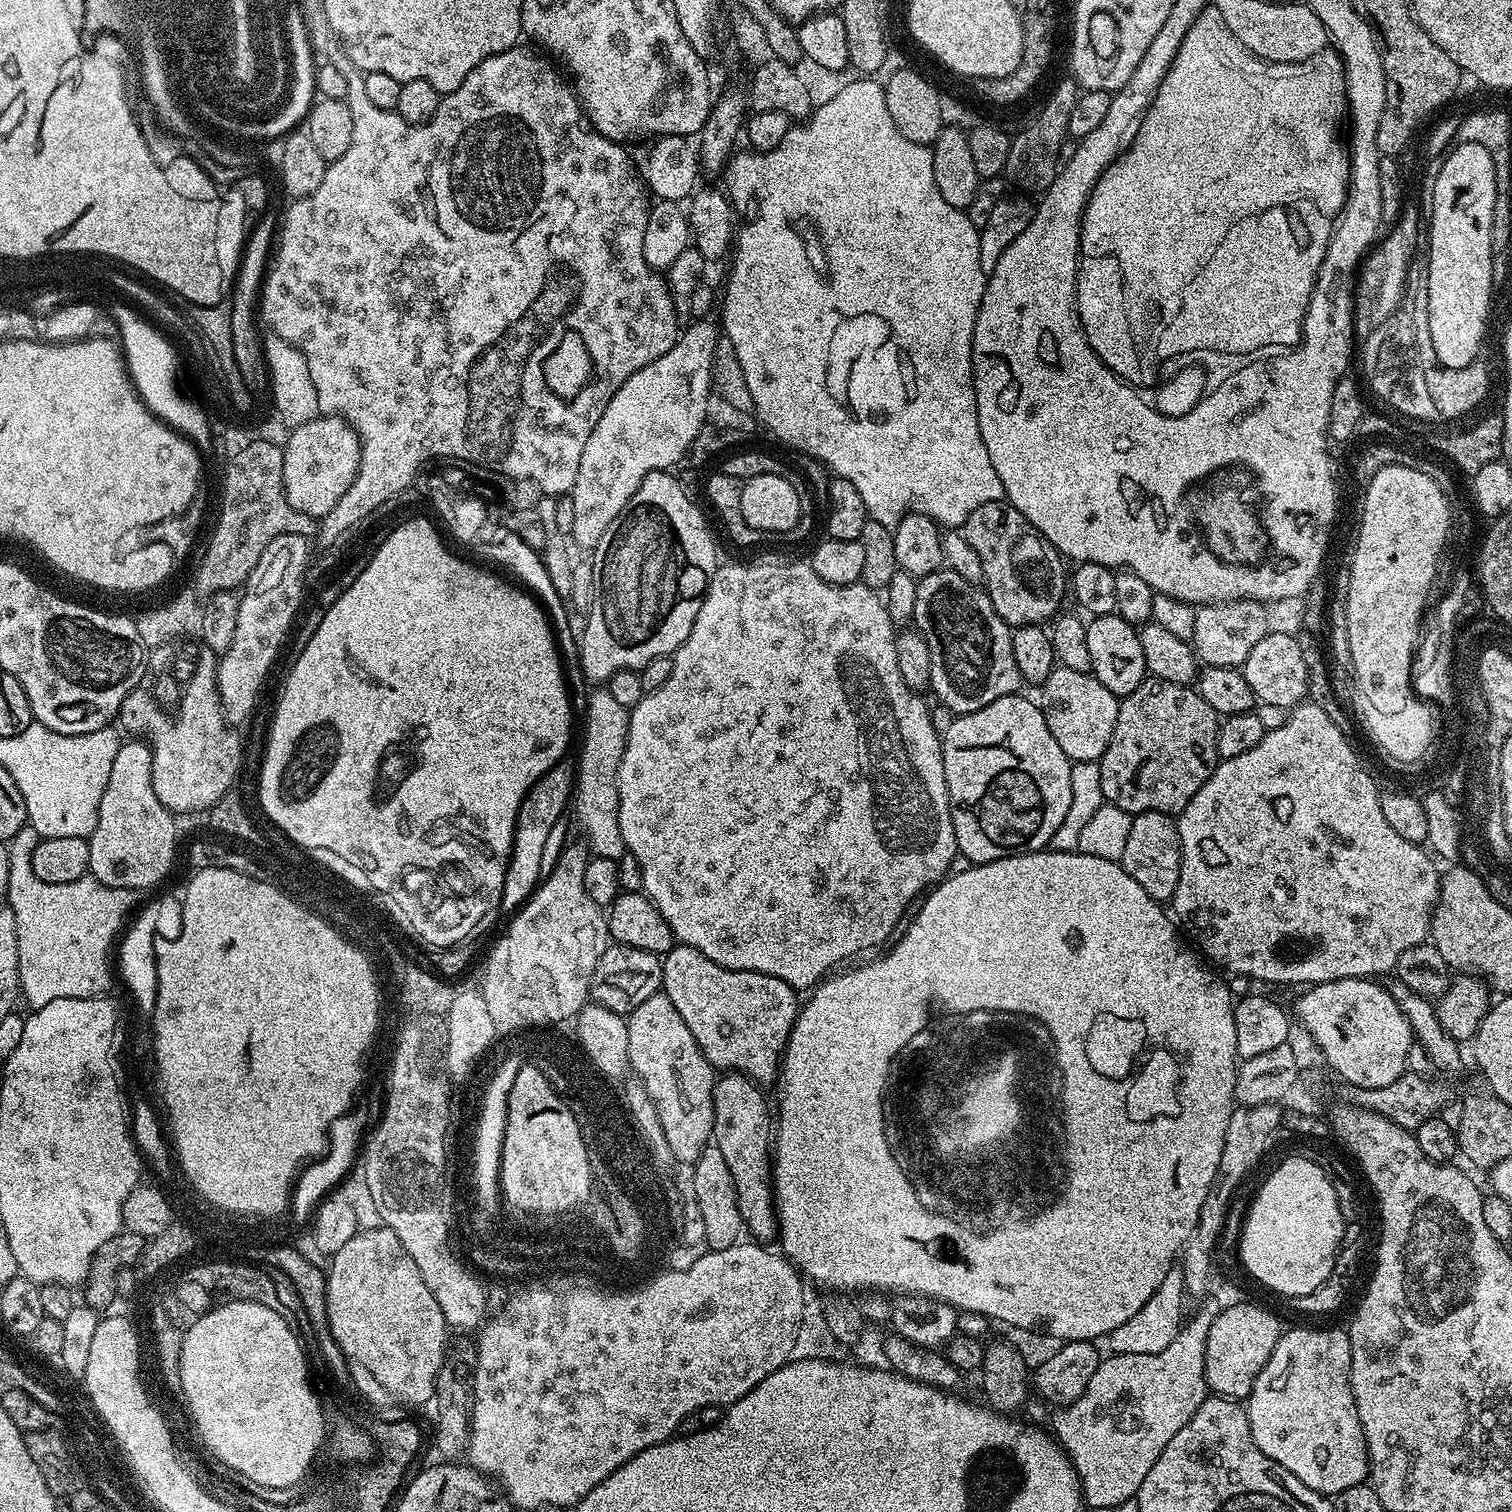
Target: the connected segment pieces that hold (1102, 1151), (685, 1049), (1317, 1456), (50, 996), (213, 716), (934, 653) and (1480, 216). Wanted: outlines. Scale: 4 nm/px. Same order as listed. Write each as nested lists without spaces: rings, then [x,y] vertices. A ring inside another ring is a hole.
[[[1041,850],[1026,852],[1022,856],[1007,856],[985,864],[974,864],[965,869],[965,872],[953,871],[923,897],[924,905],[913,918],[908,933],[881,960],[876,960],[873,964],[860,964],[841,976],[829,975],[811,989],[812,997],[805,1004],[803,1001],[796,1013],[796,1021],[788,1036],[788,1045],[784,1048],[778,1069],[778,1080],[781,1083],[780,1120],[778,1116],[774,1124],[774,1163],[770,1168],[778,1244],[784,1247],[783,1255],[801,1277],[808,1282],[813,1280],[820,1288],[833,1288],[836,1292],[843,1288],[881,1288],[888,1292],[893,1288],[896,1294],[941,1300],[942,1303],[952,1304],[959,1311],[974,1311],[987,1317],[989,1321],[1001,1320],[1004,1324],[1013,1324],[1017,1330],[1041,1328],[1060,1342],[1096,1342],[1099,1341],[1099,1336],[1101,1339],[1118,1330],[1122,1322],[1134,1318],[1134,1314],[1138,1314],[1138,1310],[1142,1310],[1142,1306],[1150,1302],[1150,1294],[1154,1294],[1154,1290],[1162,1286],[1162,1278],[1166,1278],[1168,1271],[1177,1263],[1182,1249],[1196,1230],[1202,1202],[1206,1202],[1206,1194],[1210,1194],[1210,1186],[1215,1182],[1218,1162],[1222,1158],[1222,1146],[1226,1142],[1226,1126],[1230,1126],[1230,1114],[1234,1107],[1238,1069],[1234,1038],[1234,995],[1211,972],[1211,967],[1203,968],[1196,961],[1197,953],[1180,941],[1181,933],[1173,917],[1167,911],[1164,913],[1158,901],[1115,860],[1088,857],[1079,851]]]
[[[657,994],[646,998],[646,1002],[642,1002],[633,1012],[627,1013],[628,1032],[636,1034],[636,1044],[642,1046],[646,1044],[648,1038],[648,1058],[652,1060],[644,1060],[638,1058],[630,1065],[631,1071],[635,1073],[640,1069],[640,1064],[658,1064],[656,1068],[650,1068],[642,1074],[662,1074],[656,1072],[660,1066],[664,1066],[664,1076],[670,1076],[678,1080],[678,1092],[682,1096],[680,1104],[684,1104],[684,1118],[686,1118],[686,1128],[680,1130],[684,1132],[684,1152],[679,1161],[681,1165],[692,1166],[699,1160],[705,1148],[709,1147],[710,1141],[713,1139],[712,1123],[714,1122],[714,1086],[718,1079],[717,1073],[714,1071],[712,1063],[704,1057],[702,1050],[698,1046],[698,1042],[694,1042],[694,1034],[690,1034],[690,1026],[686,1026],[686,1022],[682,1022],[682,1014],[678,1014],[678,1010],[674,1010],[674,1002],[670,1002],[670,998],[663,994]]]
[[[1343,1327],[1292,1328],[1289,1332],[1287,1329],[1276,1343],[1274,1354],[1270,1354],[1266,1366],[1258,1374],[1258,1378],[1252,1387],[1251,1394],[1246,1397],[1250,1434],[1254,1438],[1258,1450],[1262,1450],[1262,1454],[1266,1454],[1266,1458],[1274,1458],[1274,1462],[1278,1462],[1278,1466],[1290,1470],[1290,1474],[1294,1474],[1294,1478],[1298,1478],[1298,1482],[1310,1486],[1310,1490],[1319,1492],[1321,1496],[1327,1496],[1329,1498],[1335,1498],[1340,1492],[1349,1489],[1350,1486],[1358,1486],[1359,1484],[1365,1483],[1370,1476],[1370,1469],[1368,1467],[1368,1447],[1366,1446],[1366,1438],[1362,1430],[1362,1422],[1358,1418],[1358,1410],[1354,1402],[1352,1381],[1350,1379],[1351,1375],[1352,1359],[1350,1358],[1350,1338]]]
[[[25,826],[6,844],[9,854],[6,903],[14,914],[18,934],[22,1000],[32,1010],[54,1002],[54,998],[90,1000],[107,993],[104,991],[112,980],[114,984],[113,948],[129,919],[128,911],[138,898],[135,891],[104,885],[93,878],[61,884],[42,882],[32,865],[34,848],[41,838],[32,827]]]
[[[212,654],[205,655],[204,657],[201,655],[196,660],[196,673],[190,685],[190,691],[192,691],[192,736],[168,736],[171,734],[172,728],[168,725],[167,714],[164,713],[167,711],[151,691],[131,692],[122,702],[118,713],[119,727],[125,733],[127,733],[126,731],[133,732],[131,734],[133,737],[143,738],[151,748],[154,793],[158,796],[158,801],[162,802],[162,806],[168,808],[173,814],[179,814],[179,812],[198,814],[202,809],[212,807],[222,798],[224,788],[227,788],[233,773],[239,772],[245,763],[243,762],[244,748],[240,745],[239,734],[236,733],[239,731],[224,719],[224,710],[220,706],[220,692],[216,689],[217,657]]]
[[[947,566],[940,568],[939,571],[919,577],[918,598],[914,598],[914,614],[912,615],[912,619],[919,633],[924,636],[926,646],[929,647],[931,691],[936,691],[935,699],[939,701],[939,703],[946,705],[953,714],[977,712],[978,710],[982,710],[982,706],[990,706],[990,702],[994,702],[998,698],[1002,698],[1003,696],[1015,696],[1021,691],[1020,687],[1022,687],[1022,681],[1020,679],[1020,671],[1018,670],[1018,662],[1014,662],[1012,628],[994,610],[994,606],[990,602],[987,591],[985,591],[979,583],[968,581],[961,574],[955,573],[952,568]]]
[[[1478,142],[1457,143],[1444,157],[1438,178],[1434,183],[1433,204],[1430,207],[1430,231],[1426,236],[1428,250],[1428,274],[1426,277],[1426,291],[1430,294],[1430,314],[1426,321],[1430,326],[1427,339],[1432,341],[1432,353],[1445,368],[1453,368],[1456,364],[1465,364],[1468,356],[1476,352],[1476,344],[1480,344],[1480,332],[1484,329],[1484,308],[1488,308],[1488,228],[1492,215],[1496,211],[1496,163],[1490,158],[1490,150],[1486,146],[1478,146]]]

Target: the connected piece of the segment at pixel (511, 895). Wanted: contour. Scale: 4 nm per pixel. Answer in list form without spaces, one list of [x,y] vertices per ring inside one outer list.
[[[565,758],[550,769],[535,786],[532,787],[520,808],[516,822],[515,838],[512,846],[512,856],[507,866],[506,878],[503,882],[503,894],[500,896],[500,906],[503,913],[517,911],[535,891],[542,878],[542,860],[550,834],[556,828],[564,807],[569,807],[574,796],[574,764]]]

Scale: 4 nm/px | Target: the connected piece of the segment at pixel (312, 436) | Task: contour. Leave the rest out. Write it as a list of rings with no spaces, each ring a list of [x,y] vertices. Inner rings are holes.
[[[325,416],[297,424],[291,429],[284,450],[284,489],[294,510],[313,518],[323,518],[338,506],[338,498],[350,490],[360,465],[360,438],[345,420]]]

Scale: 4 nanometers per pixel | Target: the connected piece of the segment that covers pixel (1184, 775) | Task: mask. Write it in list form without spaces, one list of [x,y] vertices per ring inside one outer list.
[[[1145,678],[1138,690],[1119,701],[1117,725],[1110,735],[1109,745],[1098,761],[1105,801],[1131,814],[1146,811],[1169,814],[1181,812],[1190,802],[1190,798],[1198,794],[1206,778],[1210,778],[1220,760],[1218,734],[1221,723],[1221,717],[1216,715],[1210,702],[1206,702],[1206,698],[1202,698],[1195,687]]]

